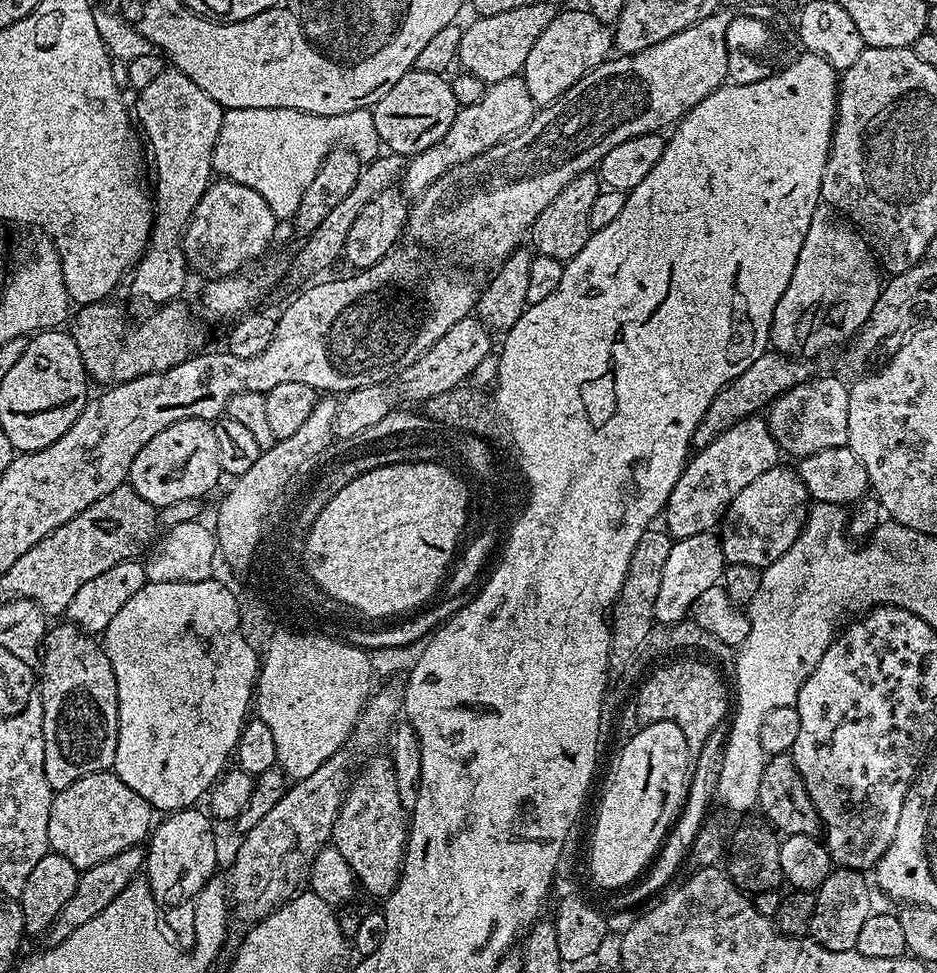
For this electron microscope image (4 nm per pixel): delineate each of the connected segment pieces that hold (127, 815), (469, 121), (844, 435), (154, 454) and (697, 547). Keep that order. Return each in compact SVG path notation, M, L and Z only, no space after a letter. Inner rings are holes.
M115 771L86 774L86 778L78 778L78 782L53 795L48 823L48 846L51 851L65 856L77 870L98 866L98 862L106 862L106 858L114 858L114 854L122 854L122 850L143 845L154 827L152 816L154 817L154 810L146 798L142 798L142 794L134 794L134 790L130 790L130 786L126 786L126 782L122 782Z
M523 75L502 78L502 82L494 82L485 87L478 102L461 107L456 113L450 130L442 137L442 142L434 142L430 150L422 150L407 161L402 177L402 191L405 197L415 198L430 190L442 174L454 170L462 162L470 162L478 154L490 150L490 146L498 146L506 138L522 131L538 111L534 98L530 98L530 90L526 90Z
M816 374L811 380L786 390L776 400L773 400L766 409L766 419L768 429L772 431L772 437L776 439L781 453L788 455L789 452L793 458L799 458L818 454L818 450L834 450L845 447L848 443L848 411L850 410L848 390L849 385L843 384L838 377Z
M183 420L166 426L162 434L154 434L154 438L138 450L138 458L134 458L128 471L127 483L159 510L182 498L200 500L219 480L222 473L212 424L206 420Z
M715 531L694 534L673 543L666 567L662 569L662 583L658 585L658 598L654 598L656 624L676 624L691 613L698 594L721 583L726 561L722 554L720 537Z

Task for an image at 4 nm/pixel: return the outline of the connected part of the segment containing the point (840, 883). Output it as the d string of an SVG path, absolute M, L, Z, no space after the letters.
M833 867L831 874L822 882L822 886L817 888L816 901L814 902L814 914L810 918L810 926L807 935L817 940L826 950L846 950L853 951L858 942L858 934L862 926L866 923L866 918L874 911L872 905L872 892L870 880L863 871L855 868Z

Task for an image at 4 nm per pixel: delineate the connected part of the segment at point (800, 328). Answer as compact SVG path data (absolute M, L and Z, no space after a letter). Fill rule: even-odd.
M820 203L814 210L814 218L810 218L810 230L806 230L806 242L802 242L802 250L798 250L798 262L794 266L794 274L790 274L790 286L786 286L786 294L778 298L778 306L774 306L772 315L772 334L770 344L775 351L785 352L797 358L817 358L827 348L835 344L847 345L860 327L870 318L870 310L874 310L874 302L878 302L878 294L882 287L882 269L867 239L858 231L851 220L844 219L829 204Z

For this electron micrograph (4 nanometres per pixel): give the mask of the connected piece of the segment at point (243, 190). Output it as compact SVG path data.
M220 178L209 184L194 210L188 229L184 231L184 257L188 260L189 269L193 273L201 272L204 278L233 276L265 255L263 252L276 236L276 227L278 221L274 210L266 206L262 194L250 186Z

